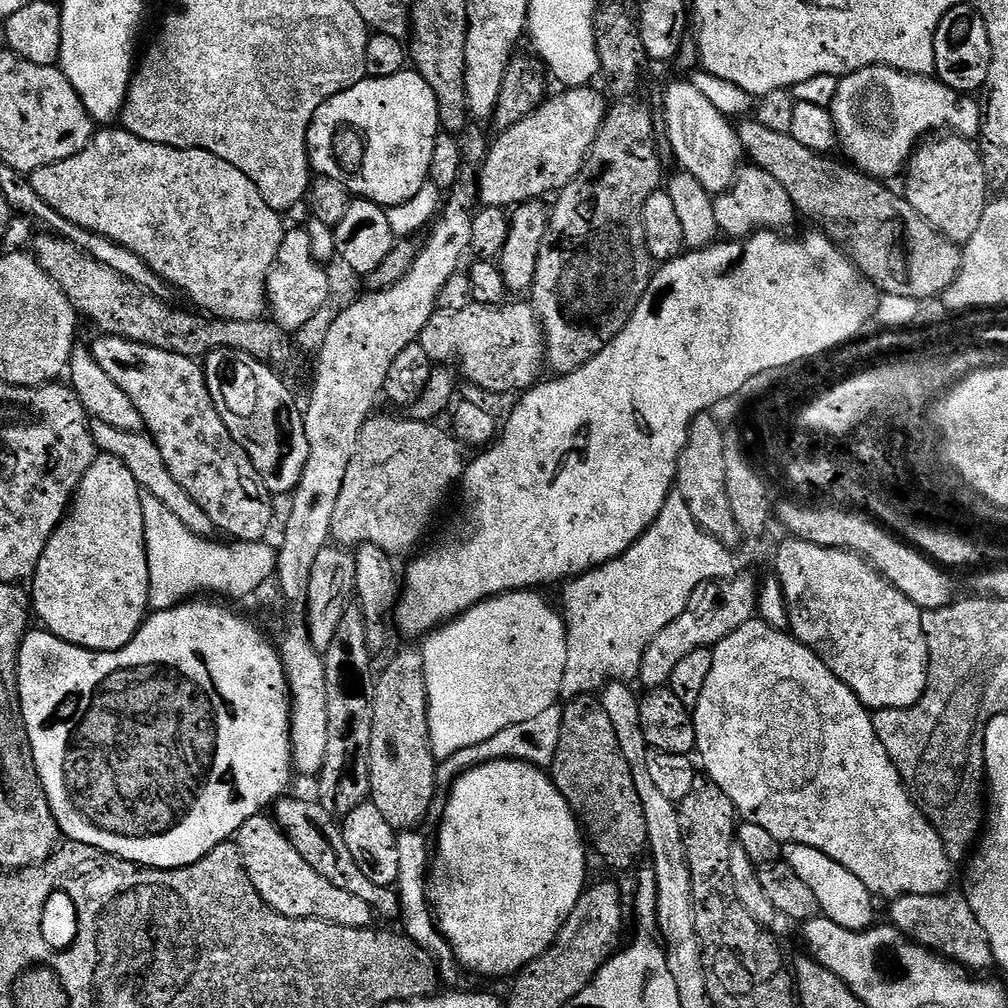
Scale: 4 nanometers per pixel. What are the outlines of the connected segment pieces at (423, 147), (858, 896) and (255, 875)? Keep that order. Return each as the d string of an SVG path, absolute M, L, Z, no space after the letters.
M405 70L394 74L390 78L378 78L377 80L365 78L365 80L358 82L350 90L330 98L324 101L322 106L318 106L318 110L312 119L312 124L308 128L308 163L311 164L312 171L317 177L333 180L334 182L342 182L342 186L353 197L380 204L381 207L387 210L409 202L410 199L418 194L424 184L429 183L430 157L434 154L436 137L441 135L441 132L438 98L434 94L434 90L430 90L430 82L426 82L426 78L422 78L415 70Z
M786 843L781 845L781 859L794 870L794 874L805 882L814 896L818 898L821 913L836 925L852 932L861 932L873 925L874 898L864 883L858 881L850 870L838 865L833 859L812 846L802 843Z
M261 814L247 820L236 833L234 843L240 850L254 890L258 890L261 898L278 914L299 920L325 920L351 928L366 928L373 923L372 908L354 898L354 894L338 890L338 886L326 882L326 878L322 878L322 874L318 874L318 870L294 850L271 815Z

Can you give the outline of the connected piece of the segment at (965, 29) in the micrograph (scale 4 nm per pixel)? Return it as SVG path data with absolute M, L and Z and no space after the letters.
M962 2L951 8L942 22L938 22L938 30L934 34L935 79L955 92L979 93L986 82L986 73L990 70L991 53L990 38L986 22L982 22L982 14L978 14L971 3Z

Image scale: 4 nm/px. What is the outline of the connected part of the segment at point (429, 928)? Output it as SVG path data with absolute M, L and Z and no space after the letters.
M404 830L396 837L398 842L398 878L395 882L395 890L400 899L400 918L399 923L404 924L402 927L403 935L408 936L422 950L426 950L426 954L436 965L437 977L442 978L448 983L448 986L456 986L462 977L462 969L456 963L456 956L452 953L452 947L448 945L448 939L440 932L439 926L436 924L436 916L432 913L432 903L428 901L428 883L426 881L430 871L430 840L423 836L420 830Z

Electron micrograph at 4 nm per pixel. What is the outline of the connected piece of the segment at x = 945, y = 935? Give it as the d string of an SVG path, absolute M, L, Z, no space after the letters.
M949 890L938 894L910 894L897 896L891 901L892 909L888 916L891 927L913 940L915 944L929 948L937 956L952 961L953 964L971 970L976 974L984 974L993 967L992 951L988 945L982 926L978 926L978 918L974 918L974 910L970 910L968 899L962 894L954 894Z

